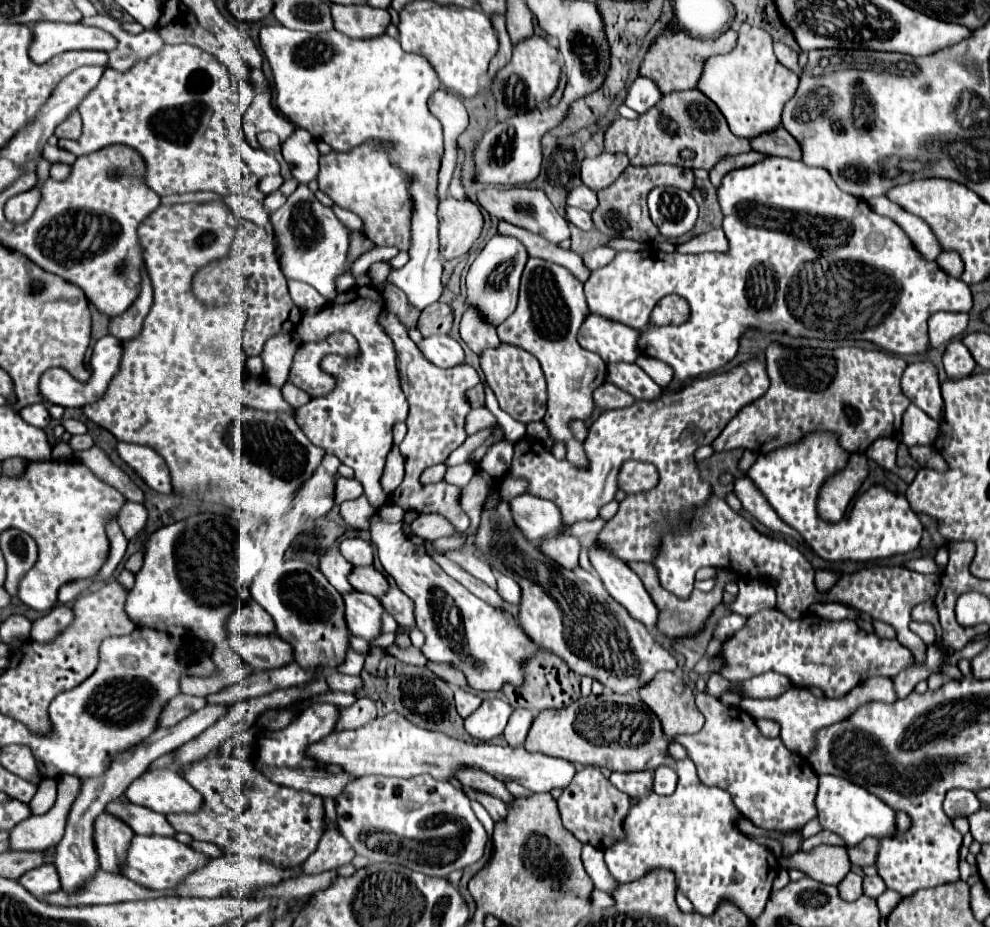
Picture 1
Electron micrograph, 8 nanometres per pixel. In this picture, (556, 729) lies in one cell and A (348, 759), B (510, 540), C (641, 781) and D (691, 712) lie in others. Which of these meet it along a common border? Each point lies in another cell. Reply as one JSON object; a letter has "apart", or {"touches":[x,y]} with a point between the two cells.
{"A":{"touches":[550,755]},"B":{"touches":[620,693]},"C":{"touches":[633,770]},"D":{"touches":[655,715]}}

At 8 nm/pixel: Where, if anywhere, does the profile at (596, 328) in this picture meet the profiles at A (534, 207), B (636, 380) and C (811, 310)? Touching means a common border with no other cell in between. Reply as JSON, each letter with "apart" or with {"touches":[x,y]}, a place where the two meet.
{"A":"apart","B":{"touches":[620,362]},"C":{"touches":[622,323]}}

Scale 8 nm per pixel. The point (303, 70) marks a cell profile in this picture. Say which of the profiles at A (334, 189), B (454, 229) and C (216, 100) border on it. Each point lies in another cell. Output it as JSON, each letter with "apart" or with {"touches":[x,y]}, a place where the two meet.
{"A":{"touches":[394,167]},"B":{"touches":[437,233]},"C":"apart"}

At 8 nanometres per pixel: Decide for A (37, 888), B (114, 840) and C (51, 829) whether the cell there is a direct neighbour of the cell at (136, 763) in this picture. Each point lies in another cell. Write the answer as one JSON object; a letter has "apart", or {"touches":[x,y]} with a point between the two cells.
{"A":{"touches":[57,875]},"B":{"touches":[93,841]},"C":{"touches":[69,811]}}

